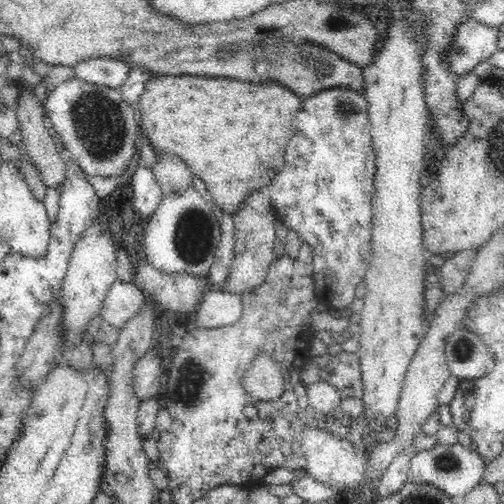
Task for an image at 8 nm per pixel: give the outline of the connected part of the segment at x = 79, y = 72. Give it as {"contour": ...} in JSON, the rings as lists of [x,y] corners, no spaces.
{"contour":[[[88,58],[73,66],[74,77],[90,84],[120,88],[132,64],[124,58]]]}

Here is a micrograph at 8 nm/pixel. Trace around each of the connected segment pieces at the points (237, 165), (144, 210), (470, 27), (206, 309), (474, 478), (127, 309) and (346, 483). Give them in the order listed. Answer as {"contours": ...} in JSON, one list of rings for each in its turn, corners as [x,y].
{"contours":[[[[153,74],[145,84],[144,94],[140,96],[138,100],[138,108],[140,111],[141,124],[141,136],[147,137],[153,151],[156,156],[164,156],[164,154],[170,156],[180,156],[184,162],[190,167],[190,172],[196,178],[200,178],[204,182],[209,196],[211,196],[212,204],[216,209],[233,214],[235,210],[240,208],[244,199],[251,193],[260,188],[266,188],[270,181],[282,170],[285,158],[286,147],[288,146],[290,137],[293,135],[294,117],[298,114],[298,111],[303,106],[303,98],[297,96],[295,92],[292,92],[289,88],[286,88],[279,82],[260,82],[260,84],[254,84],[251,81],[246,80],[228,80],[228,78],[212,78],[209,76],[188,76],[188,75],[160,75]]],[[[135,164],[130,181],[133,188],[131,196],[134,211],[147,219],[154,214],[162,200],[161,186],[158,184],[152,168],[144,167],[142,164]]],[[[477,20],[459,24],[443,62],[454,76],[472,72],[476,64],[490,59],[498,51],[500,28],[490,28]]],[[[210,288],[205,292],[195,315],[200,329],[212,330],[239,323],[242,312],[242,295]]],[[[456,444],[442,447],[435,445],[431,450],[412,453],[409,462],[410,480],[416,484],[429,484],[446,493],[446,496],[461,501],[476,485],[480,484],[485,471],[485,460],[470,446]]],[[[116,280],[110,286],[108,297],[101,309],[101,318],[121,330],[128,320],[138,315],[145,306],[146,295],[134,282]]],[[[306,428],[303,433],[302,451],[306,457],[306,466],[304,471],[313,476],[318,482],[328,488],[335,488],[340,494],[352,490],[366,474],[367,460],[369,454],[367,448],[360,446],[356,448],[352,442],[344,438],[338,439],[330,435],[326,428]]]]}

